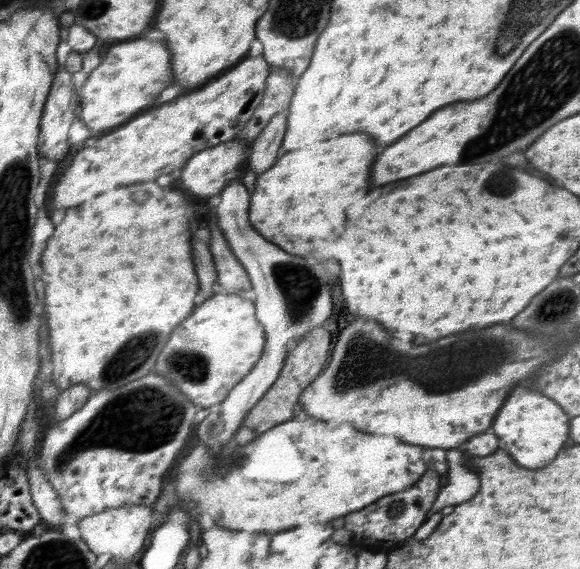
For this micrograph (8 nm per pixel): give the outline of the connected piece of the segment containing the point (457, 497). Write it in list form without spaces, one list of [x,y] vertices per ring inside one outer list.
[[[465,444],[446,450],[446,465],[445,465],[445,473],[448,477],[448,483],[444,485],[444,487],[439,491],[437,498],[435,499],[434,506],[429,510],[430,515],[432,513],[436,513],[441,511],[444,507],[455,506],[459,503],[468,501],[472,499],[478,493],[478,487],[480,487],[480,479],[478,479],[478,475],[473,472],[470,472],[466,465],[464,465],[464,455],[462,452],[465,450]]]

